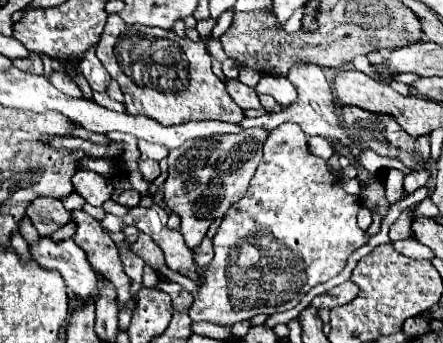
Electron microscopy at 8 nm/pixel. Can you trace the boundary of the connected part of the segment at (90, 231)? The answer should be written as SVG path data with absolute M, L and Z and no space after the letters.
M74 210L72 220L78 226L78 230L74 234L74 242L86 250L92 268L102 278L112 282L112 286L116 290L118 308L122 310L130 300L134 302L134 308L136 308L136 298L130 292L132 280L124 272L124 264L120 260L120 250L114 244L114 240L102 230L102 226L96 218L88 216L82 210Z

